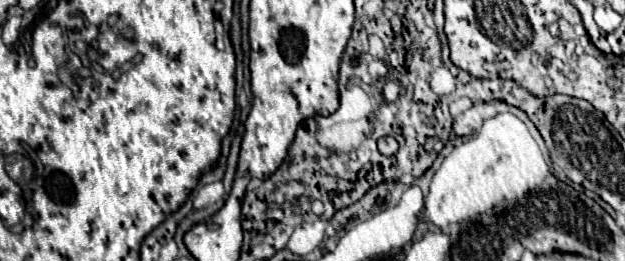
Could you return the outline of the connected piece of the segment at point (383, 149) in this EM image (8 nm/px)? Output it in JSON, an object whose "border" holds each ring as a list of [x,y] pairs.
{"border":[[[385,136],[385,138],[381,138],[381,140],[377,140],[377,144],[379,144],[379,152],[381,154],[385,154],[385,156],[391,156],[391,154],[395,154],[397,152],[397,140],[395,138],[389,138],[389,136]]]}

